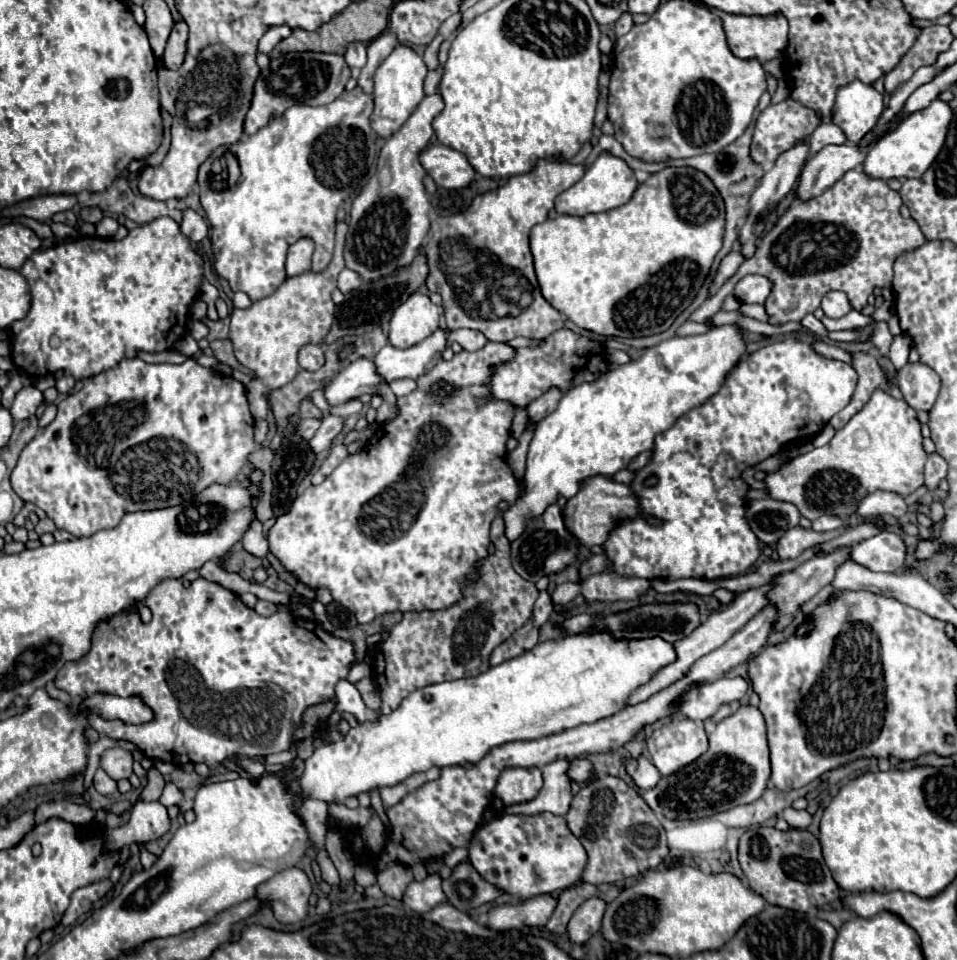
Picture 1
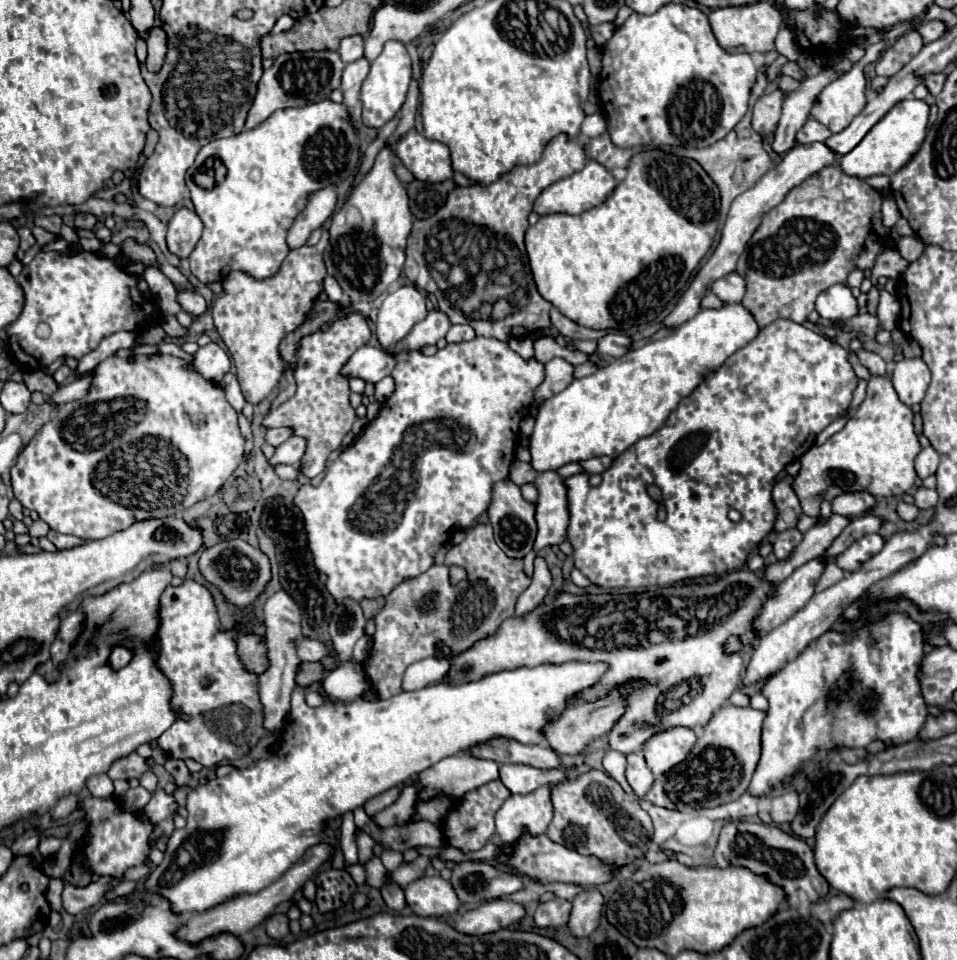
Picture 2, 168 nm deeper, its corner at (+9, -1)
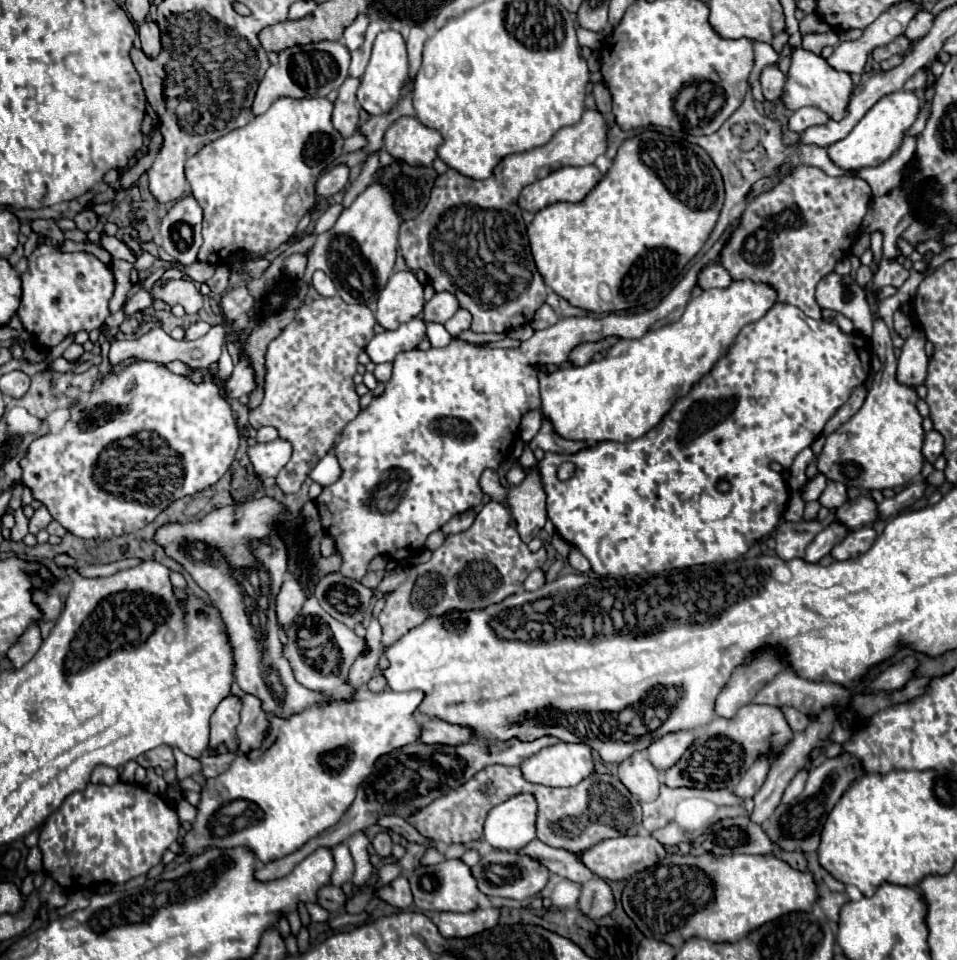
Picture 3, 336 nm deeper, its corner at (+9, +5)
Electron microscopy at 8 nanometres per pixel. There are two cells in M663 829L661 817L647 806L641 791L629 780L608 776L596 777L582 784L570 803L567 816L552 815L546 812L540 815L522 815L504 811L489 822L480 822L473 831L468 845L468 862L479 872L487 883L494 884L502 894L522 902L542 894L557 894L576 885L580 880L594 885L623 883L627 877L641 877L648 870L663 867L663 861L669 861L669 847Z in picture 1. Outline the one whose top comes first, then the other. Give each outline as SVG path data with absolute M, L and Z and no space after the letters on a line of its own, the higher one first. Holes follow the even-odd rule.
M608 776L602 779L596 777L582 784L579 791L570 803L570 809L566 816L566 823L576 839L583 844L587 853L587 864L581 880L594 885L623 883L621 879L627 877L641 877L648 870L658 870L663 867L663 861L669 861L669 847L666 838L666 832L663 829L661 817L656 815L651 808L647 806L641 791L629 780L620 777Z
M504 811L489 822L480 822L468 845L468 862L487 883L494 884L502 894L522 902L542 894L557 894L580 882L587 864L587 853L566 823L566 816L546 812L540 815L522 815Z

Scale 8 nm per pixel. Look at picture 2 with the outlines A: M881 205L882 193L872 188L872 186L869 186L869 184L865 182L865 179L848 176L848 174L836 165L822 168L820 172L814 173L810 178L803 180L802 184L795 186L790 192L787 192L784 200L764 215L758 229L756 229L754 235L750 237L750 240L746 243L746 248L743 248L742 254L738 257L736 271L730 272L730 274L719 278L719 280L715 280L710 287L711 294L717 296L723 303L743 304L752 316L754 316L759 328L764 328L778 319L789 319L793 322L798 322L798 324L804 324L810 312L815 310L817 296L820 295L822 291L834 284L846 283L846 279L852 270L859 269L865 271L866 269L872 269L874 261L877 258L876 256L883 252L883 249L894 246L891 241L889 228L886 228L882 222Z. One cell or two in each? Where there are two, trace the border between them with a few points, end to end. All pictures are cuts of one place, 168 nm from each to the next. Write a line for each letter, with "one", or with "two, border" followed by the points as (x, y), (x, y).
A: two, border (734, 271), (745, 282), (745, 291), (741, 303)

